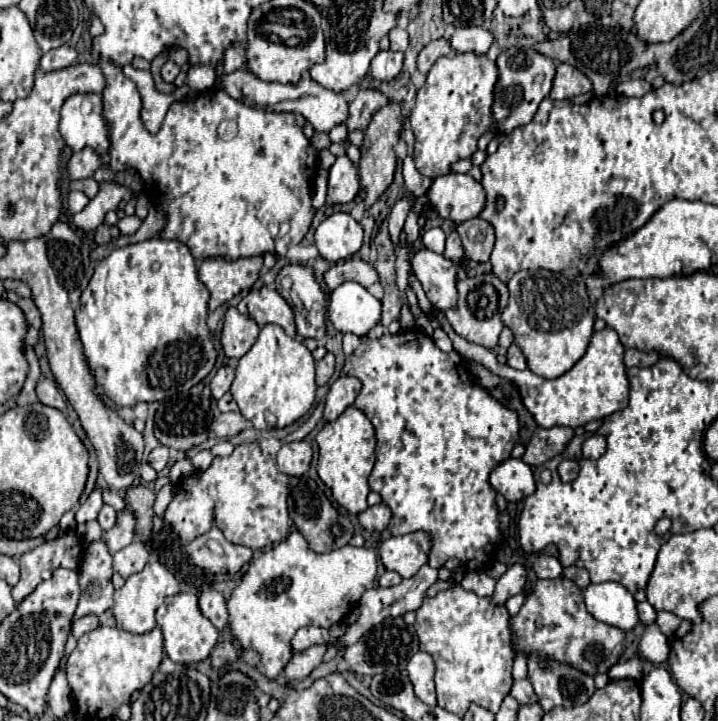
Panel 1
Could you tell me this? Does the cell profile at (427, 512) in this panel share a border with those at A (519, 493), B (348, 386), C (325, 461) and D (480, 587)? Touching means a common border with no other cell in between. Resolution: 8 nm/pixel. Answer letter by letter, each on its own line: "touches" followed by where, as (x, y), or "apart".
A: touches (490, 473)
B: touches (358, 380)
C: touches (375, 441)
D: touches (475, 569)

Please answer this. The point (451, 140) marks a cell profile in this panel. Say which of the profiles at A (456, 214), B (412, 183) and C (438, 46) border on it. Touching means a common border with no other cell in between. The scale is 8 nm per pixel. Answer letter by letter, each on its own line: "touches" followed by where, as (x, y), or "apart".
A: touches (441, 174)
B: touches (419, 170)
C: touches (438, 58)

